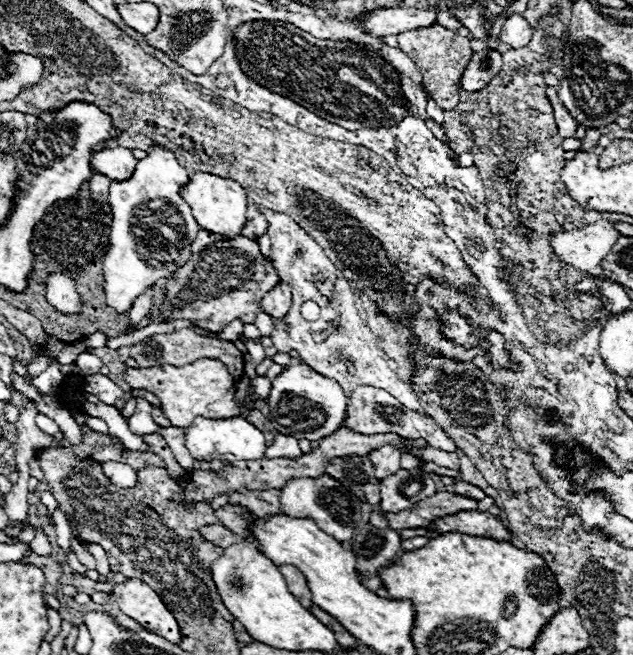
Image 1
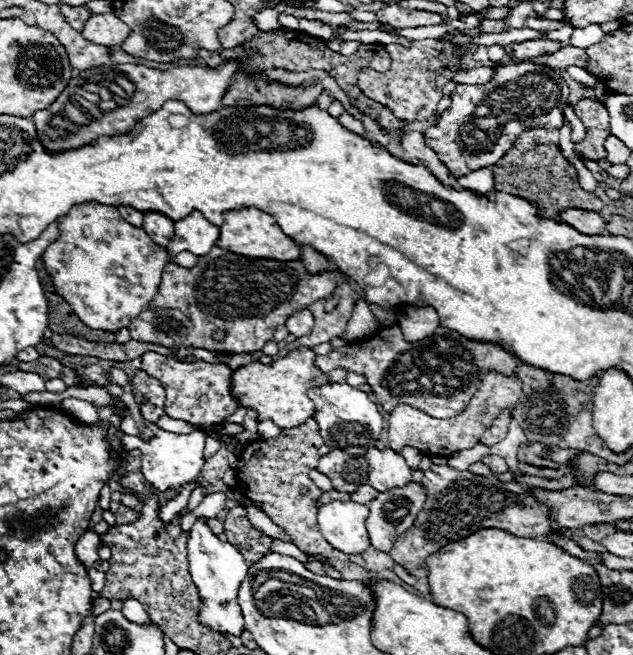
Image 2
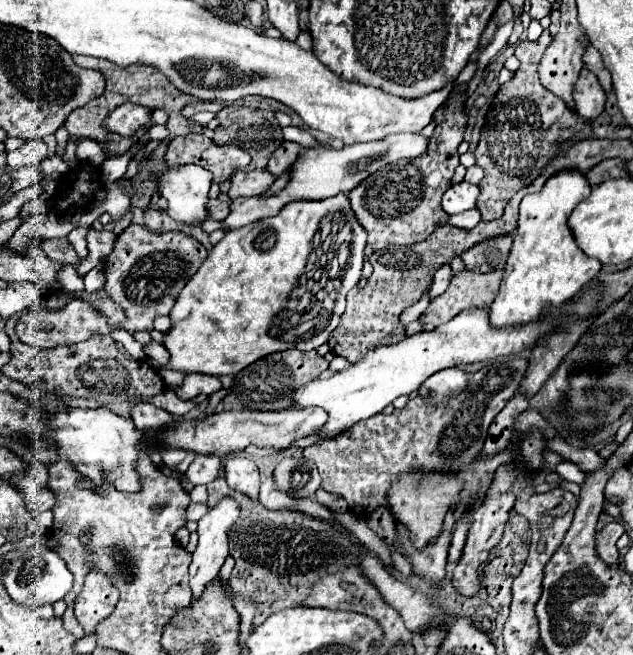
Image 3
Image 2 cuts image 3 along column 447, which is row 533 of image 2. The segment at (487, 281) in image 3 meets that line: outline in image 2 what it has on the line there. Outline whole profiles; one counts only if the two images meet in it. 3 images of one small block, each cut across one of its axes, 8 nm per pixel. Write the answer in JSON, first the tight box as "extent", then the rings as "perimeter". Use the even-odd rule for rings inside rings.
{"extent":[236,418,336,558],"perimeter":[[[310,418],[306,424],[290,430],[282,430],[282,434],[274,440],[254,440],[242,452],[236,462],[236,472],[240,480],[240,490],[246,498],[264,504],[264,512],[284,530],[290,532],[294,544],[302,548],[302,552],[322,554],[326,558],[336,558],[336,550],[324,540],[318,522],[316,522],[316,506],[314,502],[320,498],[322,490],[310,480],[308,472],[318,466],[318,448],[324,444],[320,436],[318,422]]]}

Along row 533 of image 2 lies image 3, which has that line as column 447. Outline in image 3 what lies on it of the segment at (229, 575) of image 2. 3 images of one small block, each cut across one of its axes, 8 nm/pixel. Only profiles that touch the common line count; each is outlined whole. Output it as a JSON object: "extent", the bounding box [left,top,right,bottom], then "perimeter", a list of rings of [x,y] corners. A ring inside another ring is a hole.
{"extent":[442,180,480,216],"perimeter":[[[462,180],[460,184],[454,184],[446,190],[444,198],[442,198],[442,208],[454,216],[454,214],[460,214],[460,212],[466,212],[470,208],[476,206],[476,200],[478,200],[478,194],[480,194],[480,186],[474,186],[466,180]]]}

